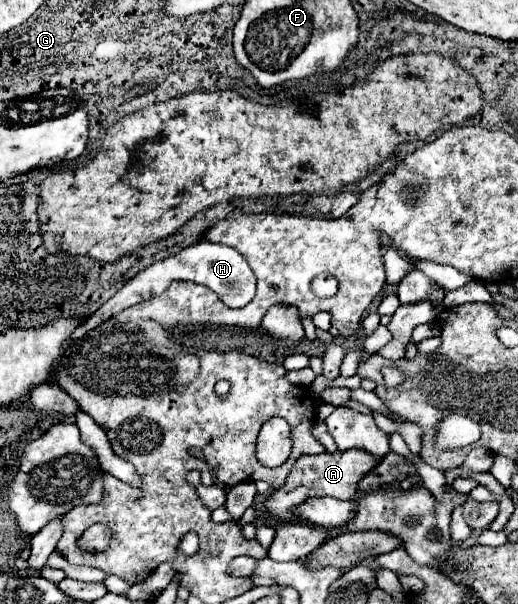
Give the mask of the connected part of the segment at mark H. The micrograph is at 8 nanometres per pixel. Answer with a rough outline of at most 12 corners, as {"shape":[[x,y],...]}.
{"shape":[[183,248],[145,268],[73,332],[161,294],[173,280],[209,286],[229,308],[255,296],[255,274],[235,248]]}

